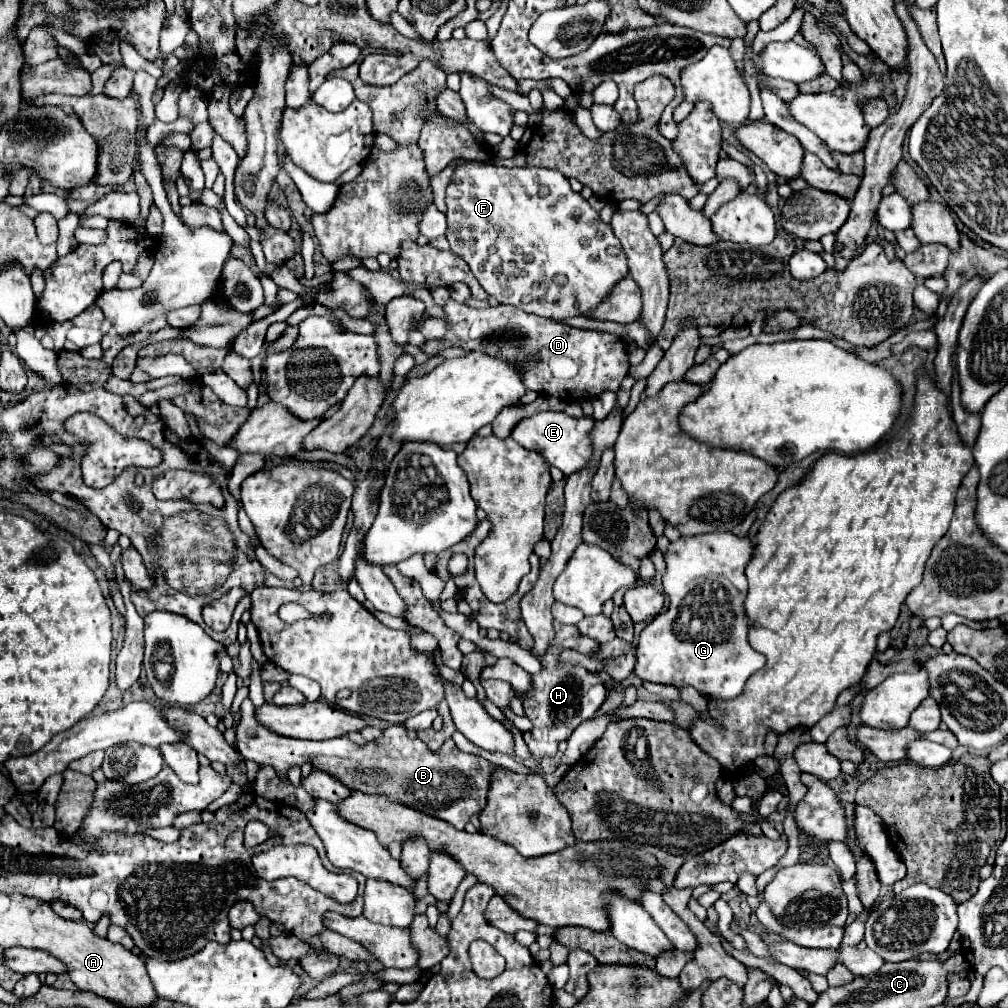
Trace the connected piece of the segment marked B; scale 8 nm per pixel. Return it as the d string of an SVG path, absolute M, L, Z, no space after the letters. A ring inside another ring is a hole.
M249 698L243 700L241 712L243 718L237 726L239 754L259 766L271 766L285 784L289 784L287 772L291 768L309 762L315 770L333 776L349 790L385 796L387 800L401 802L417 812L441 818L455 828L465 828L471 816L481 814L487 804L487 792L497 766L477 754L461 752L451 738L445 740L437 752L431 752L419 738L411 740L403 726L393 724L385 728L377 740L367 742L365 746L357 746L349 738L311 742L273 736L273 732L265 730L261 724L257 724L257 720L253 720L255 706Z

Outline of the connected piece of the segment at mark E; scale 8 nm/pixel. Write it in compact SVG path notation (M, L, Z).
M537 412L517 422L511 430L511 438L529 450L541 450L551 466L559 468L565 476L569 476L571 472L587 466L587 460L591 456L589 428L593 428L593 418L573 418L565 412Z

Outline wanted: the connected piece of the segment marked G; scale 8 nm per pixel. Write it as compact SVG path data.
M711 532L711 534L705 534L705 536L681 536L677 542L669 544L669 552L665 554L665 562L667 562L667 572L663 576L663 588L665 588L665 594L669 596L669 608L665 612L661 612L659 616L655 616L647 626L645 630L641 632L641 638L639 638L639 646L637 646L637 664L635 664L635 674L641 678L641 680L649 680L649 682L661 682L661 684L671 684L671 686L677 686L677 688L685 688L685 686L691 686L695 690L699 690L701 694L705 694L707 698L717 698L717 700L733 700L737 698L747 680L763 668L763 656L759 652L755 652L753 648L749 648L749 620L747 620L747 614L745 614L745 608L743 608L743 602L745 602L745 596L747 596L747 576L745 576L745 568L747 564L751 562L751 556L753 556L753 548L755 544L751 542L749 536L735 536L733 532Z

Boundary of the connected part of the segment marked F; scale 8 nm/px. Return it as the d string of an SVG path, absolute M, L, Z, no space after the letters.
M465 162L455 170L445 200L451 250L469 264L481 288L501 304L511 304L529 314L555 320L587 316L603 304L615 284L629 274L625 250L611 224L603 222L599 212L593 210L579 192L571 190L569 180L561 176L561 172L531 166L505 168Z

